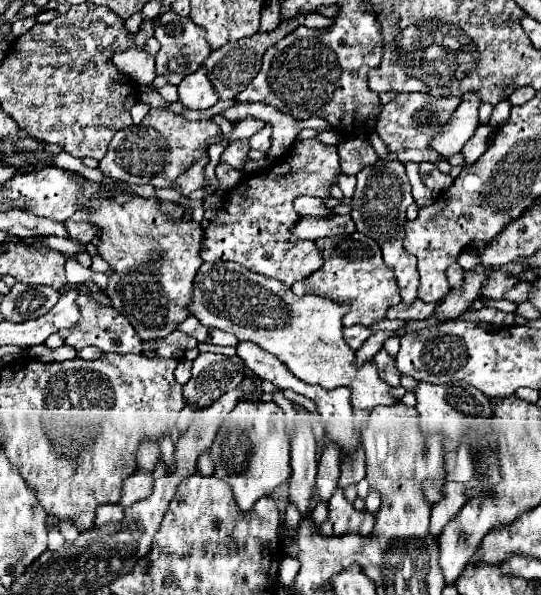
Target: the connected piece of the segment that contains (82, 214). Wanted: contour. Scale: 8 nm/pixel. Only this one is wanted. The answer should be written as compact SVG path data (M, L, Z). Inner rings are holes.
M84 207L84 209L76 211L76 213L64 223L66 229L68 229L70 239L76 239L76 241L80 241L80 243L90 243L94 237L100 235L100 227L96 227L96 225L92 225L92 223L88 221L90 213L92 213L92 209Z

